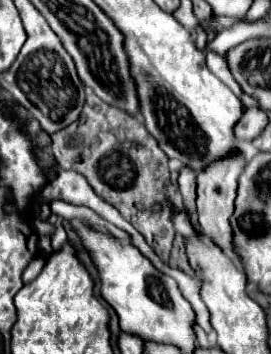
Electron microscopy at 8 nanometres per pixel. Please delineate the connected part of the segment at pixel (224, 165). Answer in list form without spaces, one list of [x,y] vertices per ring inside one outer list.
[[[234,155],[234,159],[222,159],[222,163],[214,163],[214,167],[206,167],[206,171],[198,173],[198,221],[202,227],[202,233],[218,245],[226,255],[236,257],[236,249],[232,243],[232,227],[230,227],[230,217],[234,213],[234,199],[236,199],[236,189],[238,189],[238,177],[244,169],[244,155]]]

